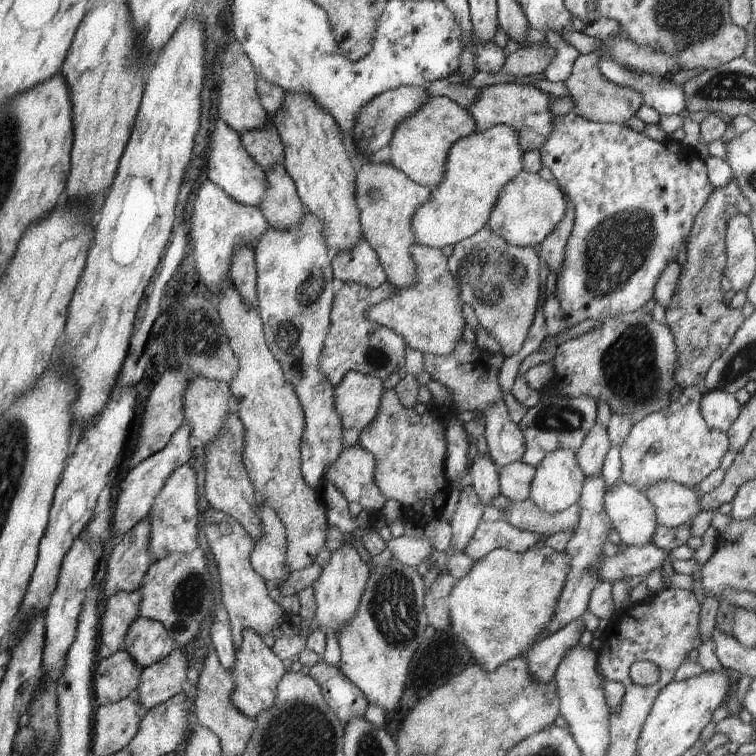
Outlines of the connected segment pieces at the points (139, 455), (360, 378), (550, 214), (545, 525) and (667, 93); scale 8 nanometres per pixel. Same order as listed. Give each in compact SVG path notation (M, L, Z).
M174 369L165 371L151 391L144 408L138 438L136 438L136 446L134 446L134 454L128 462L128 468L138 466L143 460L150 458L158 450L162 450L168 444L172 435L180 428L180 424L186 421L182 412L182 399L189 379L185 376L178 376L177 371Z
M348 371L335 386L333 401L343 426L343 448L358 442L359 432L376 416L383 390L378 377Z
M522 170L502 187L485 228L514 246L533 248L536 244L540 244L562 220L566 203L563 192L556 184L545 181L538 173Z
M530 500L511 501L508 508L503 509L506 513L502 520L523 531L536 533L538 535L551 535L572 528L579 523L579 506L572 505L570 508L559 513L543 513Z
M602 58L597 63L601 73L614 84L637 90L643 96L643 104L652 106L660 115L680 114L685 109L685 96L681 86L674 86L664 77L629 71L622 65Z

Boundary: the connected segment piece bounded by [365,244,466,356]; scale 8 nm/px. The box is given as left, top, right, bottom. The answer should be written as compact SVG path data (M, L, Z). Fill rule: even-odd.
M412 245L410 254L415 262L417 279L415 285L398 289L398 294L365 310L365 317L399 334L411 349L423 354L447 355L462 340L466 324L461 309L459 287L447 265L448 257L441 249L424 245Z

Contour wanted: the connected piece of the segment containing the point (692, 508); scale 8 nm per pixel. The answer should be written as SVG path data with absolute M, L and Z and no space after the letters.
M656 481L642 493L654 507L658 525L674 528L690 522L700 511L697 490L677 482Z

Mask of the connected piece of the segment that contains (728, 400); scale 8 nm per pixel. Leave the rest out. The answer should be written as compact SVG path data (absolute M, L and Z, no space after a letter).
M717 390L703 391L700 406L706 424L711 429L725 433L728 433L730 425L736 420L742 408L734 394Z

